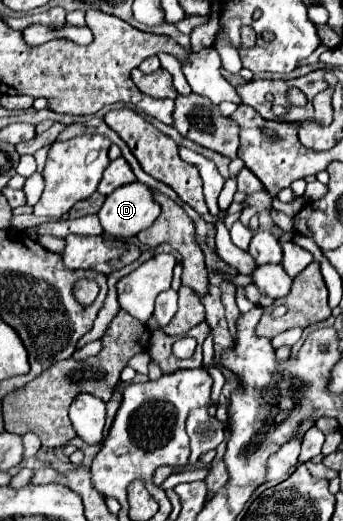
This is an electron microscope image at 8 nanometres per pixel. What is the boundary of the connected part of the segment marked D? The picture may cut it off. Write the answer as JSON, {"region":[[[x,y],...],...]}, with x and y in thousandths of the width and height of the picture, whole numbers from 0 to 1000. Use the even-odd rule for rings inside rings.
{"region":[[[388,349],[324,369],[283,415],[306,449],[382,457],[434,438],[464,407],[469,399],[440,380],[440,365],[411,349]]]}

